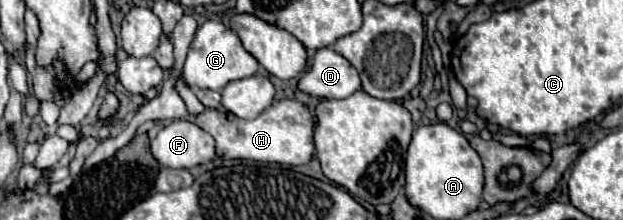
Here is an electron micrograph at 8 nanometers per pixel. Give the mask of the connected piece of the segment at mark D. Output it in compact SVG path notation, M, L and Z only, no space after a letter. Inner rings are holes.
M318 49L310 69L298 79L302 93L322 99L344 99L360 89L358 71L334 49Z

